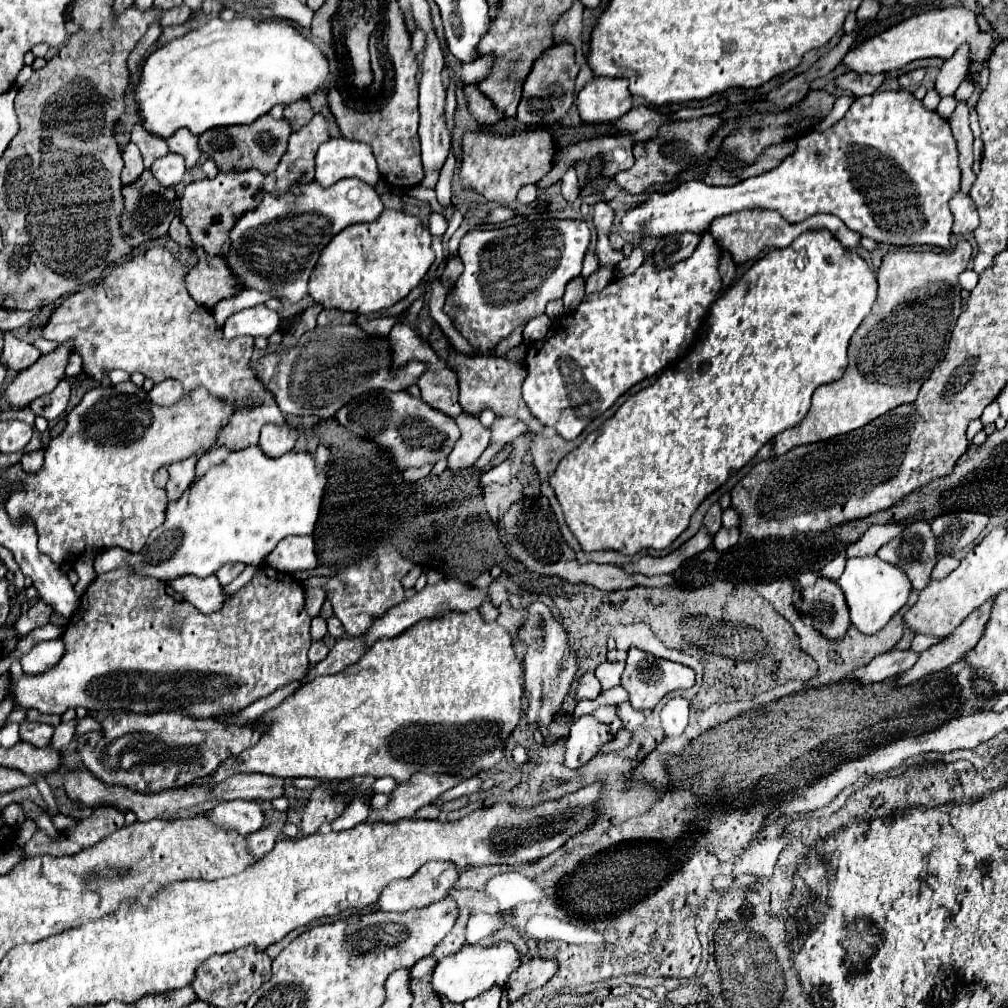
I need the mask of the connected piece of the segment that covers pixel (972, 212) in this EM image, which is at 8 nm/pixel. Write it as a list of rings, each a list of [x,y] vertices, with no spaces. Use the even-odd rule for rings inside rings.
[[[957,192],[951,200],[949,200],[949,208],[955,216],[953,222],[953,232],[957,236],[969,236],[977,226],[979,226],[979,216],[977,216],[977,208],[971,200],[969,194]]]

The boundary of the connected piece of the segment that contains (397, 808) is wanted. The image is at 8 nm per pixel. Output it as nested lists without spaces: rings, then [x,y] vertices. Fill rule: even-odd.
[[[415,774],[407,780],[407,784],[399,784],[399,788],[391,794],[393,800],[387,808],[371,810],[369,820],[395,822],[399,818],[413,818],[415,812],[433,802],[439,794],[453,788],[461,782],[461,776],[455,774]]]

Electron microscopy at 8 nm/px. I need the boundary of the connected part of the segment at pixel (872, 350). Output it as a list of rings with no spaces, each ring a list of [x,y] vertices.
[[[965,238],[959,240],[957,248],[941,254],[933,250],[895,250],[883,256],[877,270],[877,300],[851,338],[845,374],[817,388],[807,416],[775,438],[773,456],[801,444],[847,434],[901,404],[917,400],[921,384],[947,354],[953,314],[955,322],[961,314],[959,274],[967,268],[969,258],[971,244]]]

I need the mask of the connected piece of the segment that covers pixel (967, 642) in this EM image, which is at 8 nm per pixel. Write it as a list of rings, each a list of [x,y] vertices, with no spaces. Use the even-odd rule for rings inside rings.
[[[991,596],[981,608],[977,608],[973,614],[969,614],[967,620],[961,624],[961,628],[957,628],[957,632],[947,636],[947,640],[943,640],[941,644],[935,644],[929,650],[925,650],[911,670],[899,674],[901,684],[907,684],[907,682],[911,684],[913,680],[927,676],[929,672],[945,670],[951,664],[963,660],[965,654],[971,652],[977,646],[979,638],[983,636],[985,626],[989,622],[993,602],[995,602],[995,596]]]

